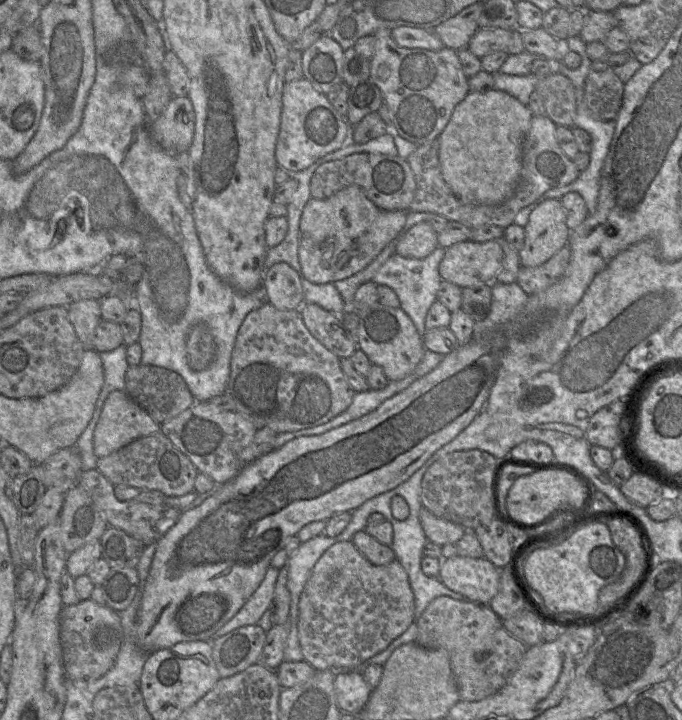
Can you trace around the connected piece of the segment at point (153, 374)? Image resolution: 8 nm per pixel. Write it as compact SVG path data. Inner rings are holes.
M141 363L128 368L125 392L159 424L174 418L196 402L186 382L177 372Z

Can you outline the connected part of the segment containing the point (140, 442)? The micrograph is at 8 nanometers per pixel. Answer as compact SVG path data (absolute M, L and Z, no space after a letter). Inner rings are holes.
M160 430L138 438L112 454L99 458L99 470L114 485L126 485L147 490L158 490L165 496L183 496L194 490L199 473L191 460Z

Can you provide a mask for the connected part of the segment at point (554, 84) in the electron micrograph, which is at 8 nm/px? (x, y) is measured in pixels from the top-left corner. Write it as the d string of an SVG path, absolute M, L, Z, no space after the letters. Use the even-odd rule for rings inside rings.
M559 73L541 78L535 91L541 96L546 115L557 125L574 128L576 116L575 88L572 82Z

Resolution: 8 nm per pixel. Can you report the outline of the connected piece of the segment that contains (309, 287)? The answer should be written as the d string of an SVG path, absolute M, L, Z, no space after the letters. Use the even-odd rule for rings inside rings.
M298 267L297 275L302 286L304 302L317 304L334 315L342 315L344 302L334 284L313 284L303 276L301 267Z

